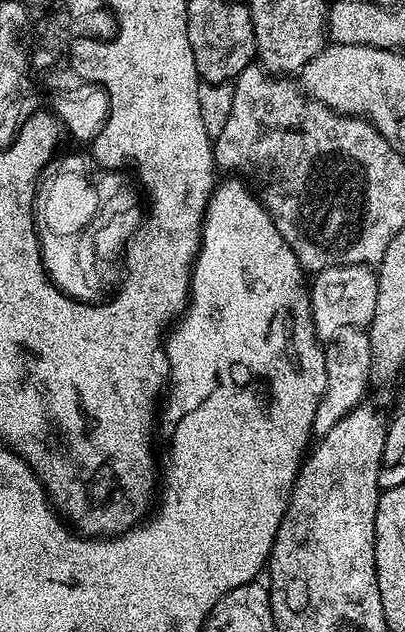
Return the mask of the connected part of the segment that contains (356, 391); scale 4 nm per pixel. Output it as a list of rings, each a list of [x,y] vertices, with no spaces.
[[[351,326],[335,331],[335,335],[324,346],[324,350],[327,367],[326,387],[313,420],[313,432],[318,438],[325,437],[327,431],[331,431],[335,423],[339,423],[339,419],[343,419],[351,410],[362,404],[366,400],[365,388],[370,388],[371,385],[369,379],[371,347],[369,334],[364,328]]]

